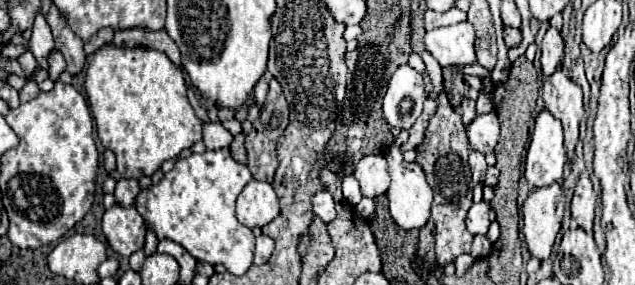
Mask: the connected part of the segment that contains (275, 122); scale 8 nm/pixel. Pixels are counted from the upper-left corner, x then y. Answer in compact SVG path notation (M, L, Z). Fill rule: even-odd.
M275 78L269 80L269 94L261 116L253 122L253 130L245 138L247 148L247 166L255 180L273 182L275 170L279 168L275 156L275 144L289 124L289 106L283 96L283 90Z

